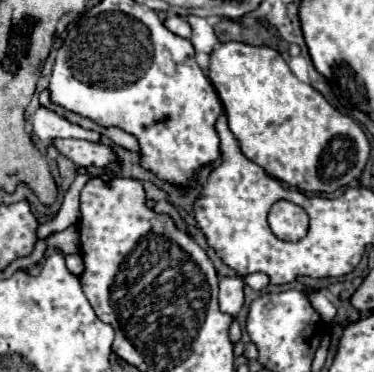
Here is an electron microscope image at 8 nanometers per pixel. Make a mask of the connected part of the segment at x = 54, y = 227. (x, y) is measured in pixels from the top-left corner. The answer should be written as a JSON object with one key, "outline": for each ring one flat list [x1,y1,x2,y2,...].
{"outline":[[88,173,86,175,78,175,78,179,70,185,70,189,68,189,68,193,64,197,64,203,62,203,60,211,50,221,46,221,46,223,40,225,40,231,37,231,37,237,42,239,42,237,54,233,54,231,60,231,60,229,64,229,64,227,68,227,68,225,72,225,72,223,78,221,78,217,80,217,78,197,80,197,80,189,86,185,88,179,90,179]]}

